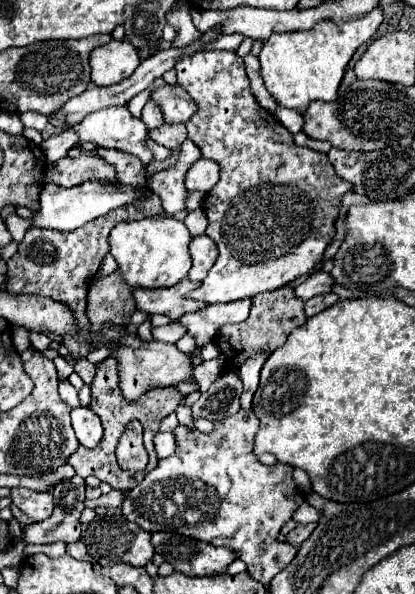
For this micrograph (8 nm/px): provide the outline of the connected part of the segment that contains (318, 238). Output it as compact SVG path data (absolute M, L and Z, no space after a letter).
M195 52L191 56L183 56L175 64L175 70L177 84L185 88L199 106L199 112L187 122L189 138L199 146L205 158L215 160L221 166L221 178L207 194L203 204L209 218L207 236L217 244L219 256L201 286L187 296L207 304L227 304L281 288L283 284L307 274L315 262L323 258L323 252L335 234L335 218L341 196L353 190L351 184L335 176L327 154L295 146L293 136L275 120L269 110L259 106L249 88L243 58L237 52Z

